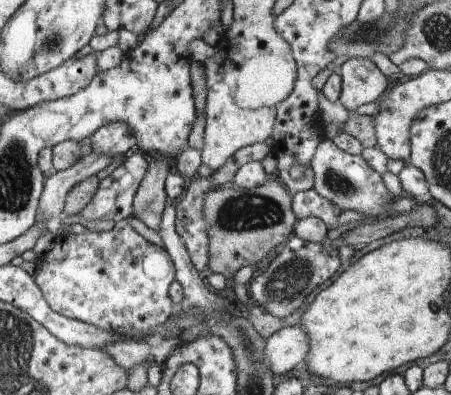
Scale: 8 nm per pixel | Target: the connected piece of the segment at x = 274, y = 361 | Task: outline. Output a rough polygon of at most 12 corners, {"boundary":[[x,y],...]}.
{"boundary":[[299,325],[265,340],[271,373],[286,375],[305,361],[309,342]]}

